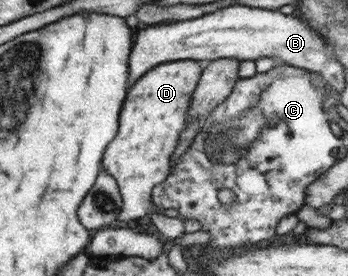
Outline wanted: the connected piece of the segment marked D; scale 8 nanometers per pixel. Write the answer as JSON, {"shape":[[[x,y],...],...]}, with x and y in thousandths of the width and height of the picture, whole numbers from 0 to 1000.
{"shape":[[[566,221],[483,225],[428,250],[382,304],[382,326],[371,326],[371,370],[359,370],[359,413],[348,413],[348,486],[322,500],[325,529],[299,547],[299,620],[333,649],[345,714],[356,721],[342,775],[351,812],[428,779],[434,688],[483,645],[486,565],[532,457],[537,384],[549,380],[578,264]]]}

